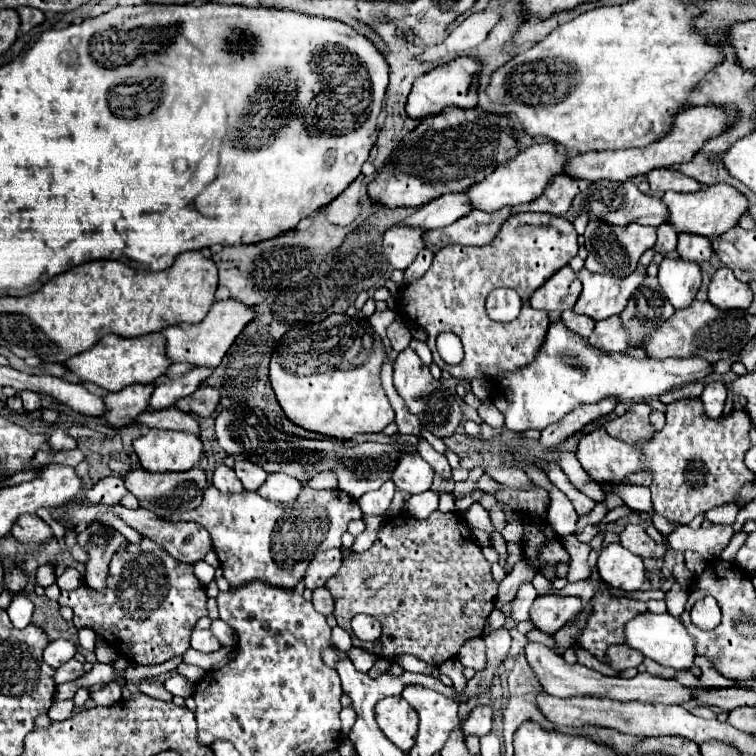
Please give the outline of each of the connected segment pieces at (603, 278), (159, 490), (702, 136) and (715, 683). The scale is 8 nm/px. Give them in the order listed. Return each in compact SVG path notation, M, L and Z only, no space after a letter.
M638 266L628 278L622 280L606 274L592 274L586 268L582 268L576 276L584 288L574 306L574 312L586 314L594 320L604 320L624 310L628 298L646 278L646 268Z
M198 466L186 472L166 472L166 474L152 474L144 468L134 468L128 472L124 482L126 482L126 488L140 500L140 506L154 512L156 516L180 514L196 508L202 502L202 494L208 486L206 472Z
M694 106L694 108L686 108L682 112L678 112L670 132L666 132L666 136L658 138L656 142L644 146L644 148L630 148L630 150L606 150L606 152L586 152L586 154L578 154L572 156L570 160L566 160L562 174L570 176L570 178L578 178L578 180L588 180L588 182L598 182L598 180L616 180L616 182L624 182L630 180L634 176L640 174L648 174L650 170L662 168L662 166L676 166L682 164L686 160L690 160L704 144L704 140L708 140L710 136L718 136L728 124L732 114L722 108L716 106Z
M697 655L694 659L694 665L701 669L700 682L702 682L702 686L700 688L728 688L728 686L734 686L732 680L724 678L720 672L714 670L714 666L706 660L706 657Z

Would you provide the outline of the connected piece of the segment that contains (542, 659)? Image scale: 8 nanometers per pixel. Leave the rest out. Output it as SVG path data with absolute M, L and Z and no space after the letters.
M528 642L524 646L524 654L526 654L526 660L532 666L536 678L540 680L546 694L550 694L550 696L560 696L560 698L598 696L598 698L610 698L610 700L618 700L618 702L636 700L636 702L662 702L662 704L686 704L694 696L692 688L684 688L676 680L662 680L662 678L650 676L646 672L626 680L626 678L604 676L600 672L588 670L582 664L566 664L560 654L552 652L550 648L546 648L544 644L538 644L538 642Z

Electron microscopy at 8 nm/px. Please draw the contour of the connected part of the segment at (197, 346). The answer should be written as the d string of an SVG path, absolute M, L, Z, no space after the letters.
M224 300L224 302L214 302L210 312L204 316L202 322L198 324L176 324L170 328L162 328L160 332L166 338L166 356L172 362L188 362L196 368L206 366L206 368L216 368L236 336L244 330L244 326L254 318L254 310L250 306L244 306L242 302L236 300Z

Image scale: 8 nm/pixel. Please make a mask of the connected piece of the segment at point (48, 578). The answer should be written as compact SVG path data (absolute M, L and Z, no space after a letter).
M44 564L44 566L40 566L40 570L38 570L38 574L36 574L36 580L38 580L38 584L40 586L50 586L50 584L54 584L56 582L56 574L54 574L54 566L52 564Z

